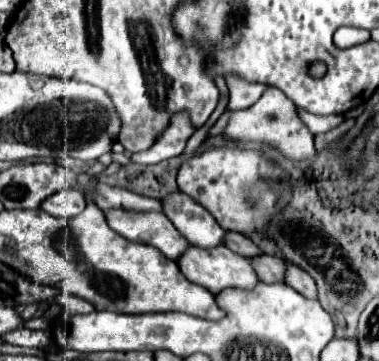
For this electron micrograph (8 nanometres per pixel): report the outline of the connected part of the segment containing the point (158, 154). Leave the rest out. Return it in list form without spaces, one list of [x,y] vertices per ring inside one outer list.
[[[179,113],[171,119],[169,127],[157,137],[157,143],[149,147],[147,151],[135,153],[131,159],[141,165],[151,165],[151,163],[161,163],[165,159],[177,157],[185,151],[187,139],[193,135],[193,125],[189,123],[189,117],[185,113]]]

